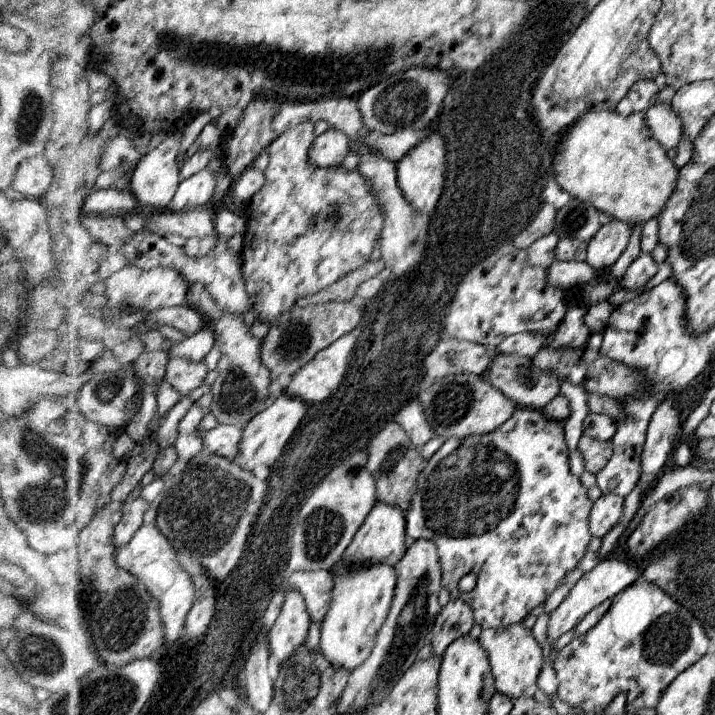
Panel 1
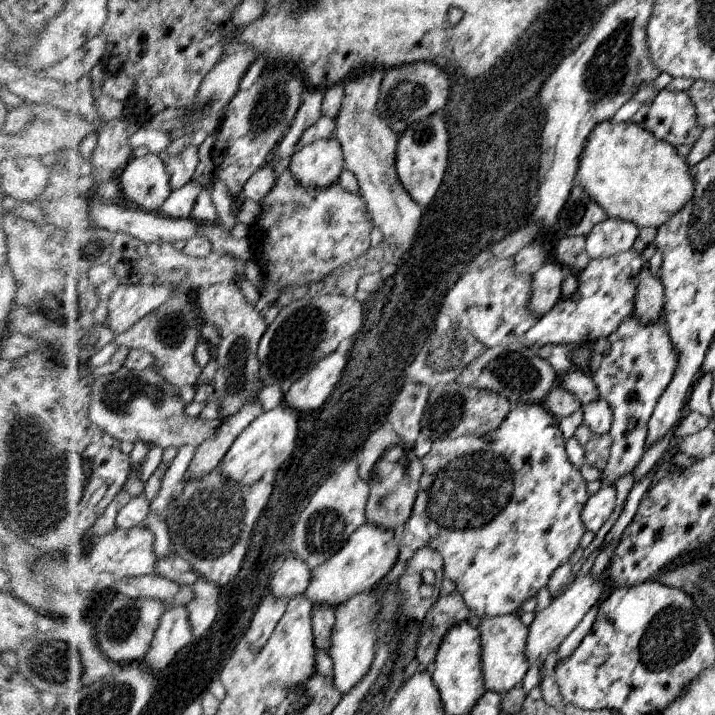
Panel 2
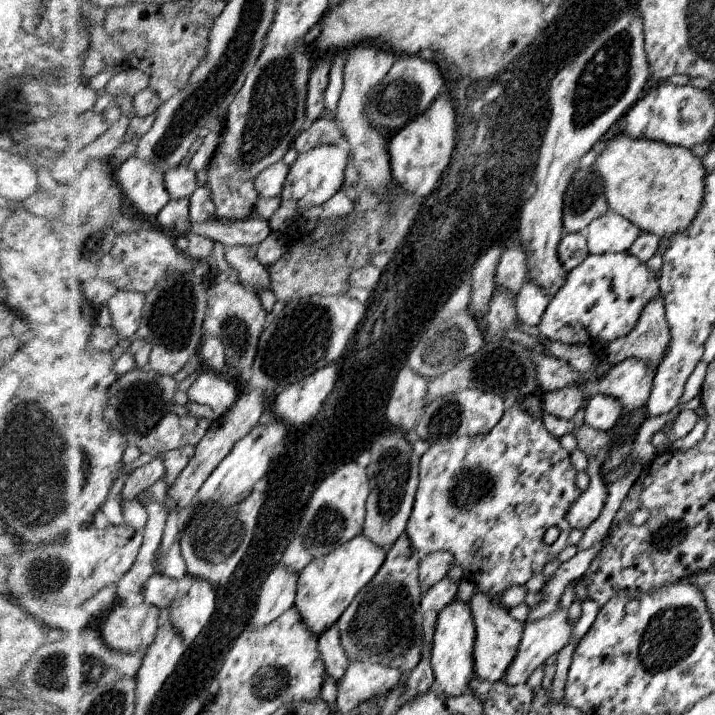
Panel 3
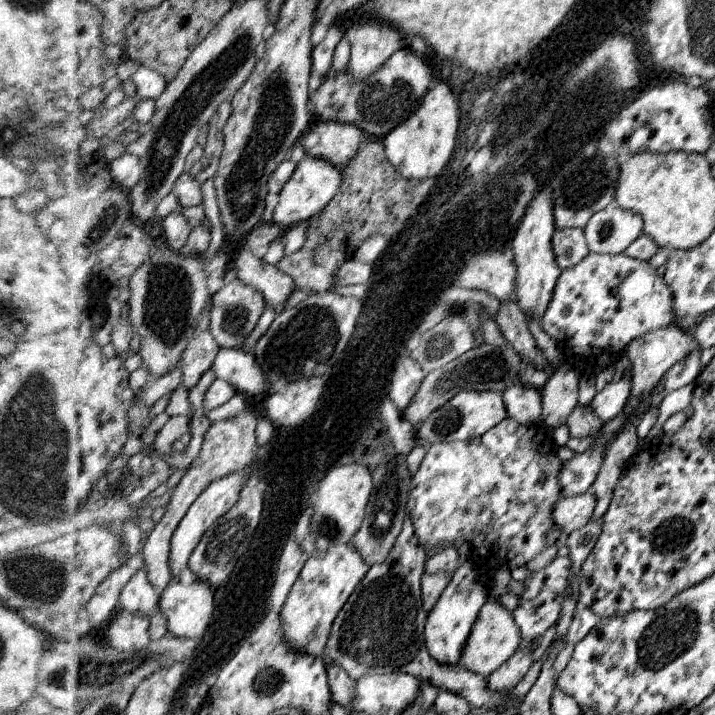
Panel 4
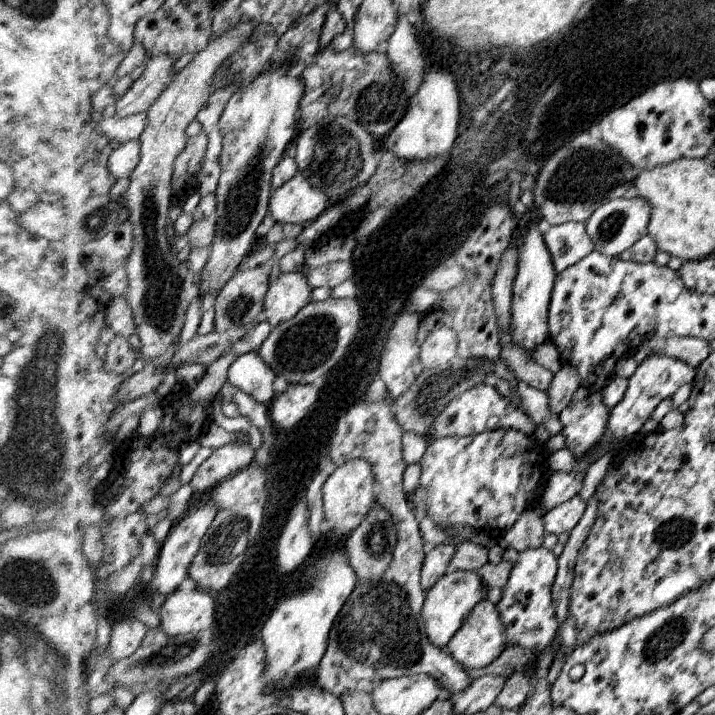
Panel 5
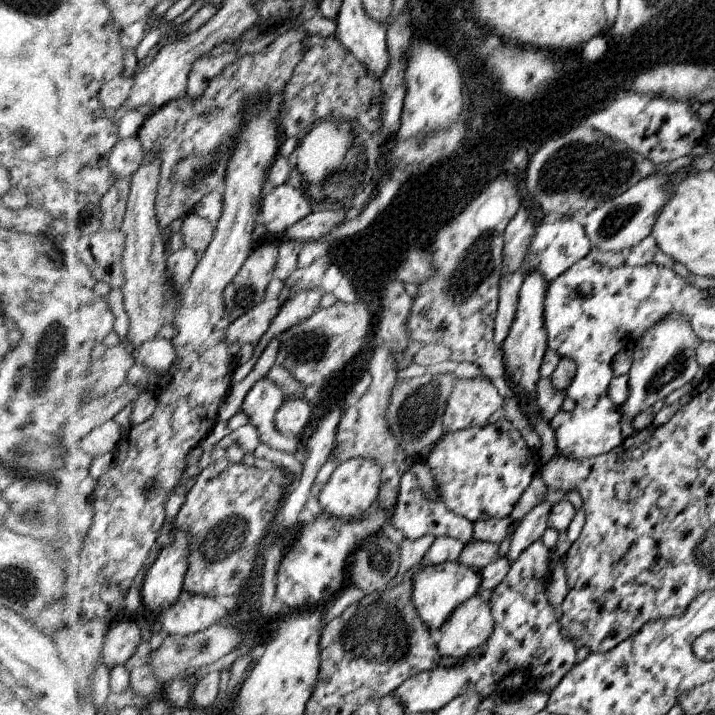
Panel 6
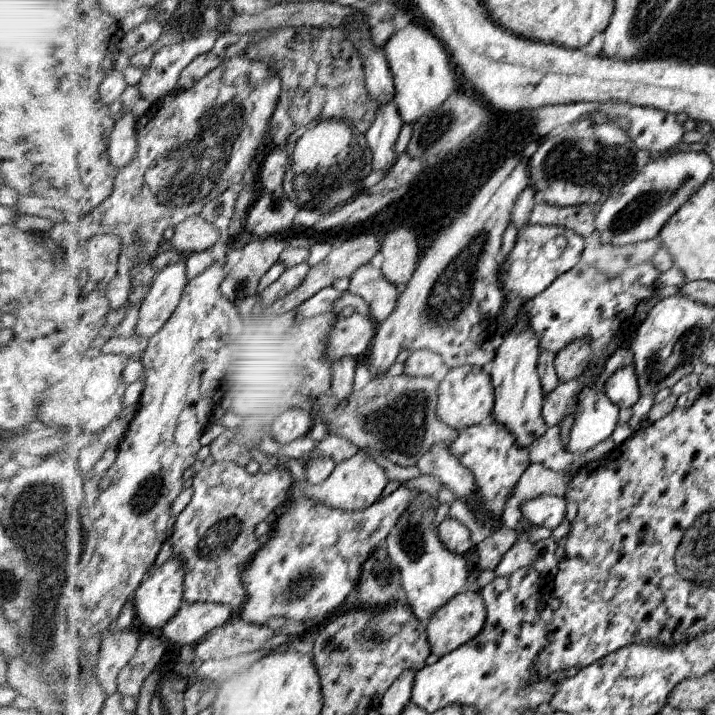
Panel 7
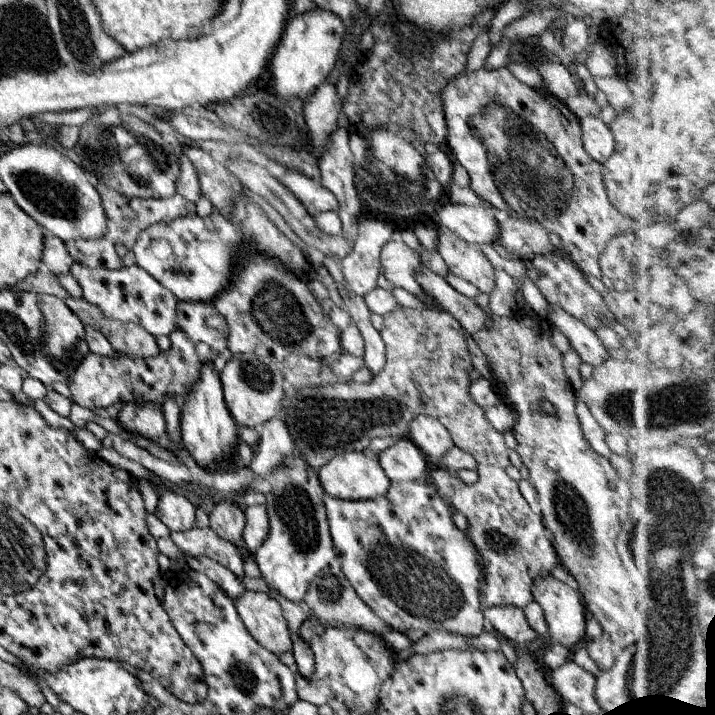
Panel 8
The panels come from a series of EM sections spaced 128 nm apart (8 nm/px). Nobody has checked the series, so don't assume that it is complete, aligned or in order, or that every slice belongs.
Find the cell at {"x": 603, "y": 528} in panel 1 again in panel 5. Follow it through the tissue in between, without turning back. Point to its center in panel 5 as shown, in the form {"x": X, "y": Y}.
{"x": 563, "y": 519}

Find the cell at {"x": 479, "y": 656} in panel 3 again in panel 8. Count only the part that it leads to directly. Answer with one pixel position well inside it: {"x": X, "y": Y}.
{"x": 259, "y": 614}

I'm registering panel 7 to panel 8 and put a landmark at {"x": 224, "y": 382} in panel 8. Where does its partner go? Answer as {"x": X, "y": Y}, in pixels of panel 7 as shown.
{"x": 490, "y": 382}

